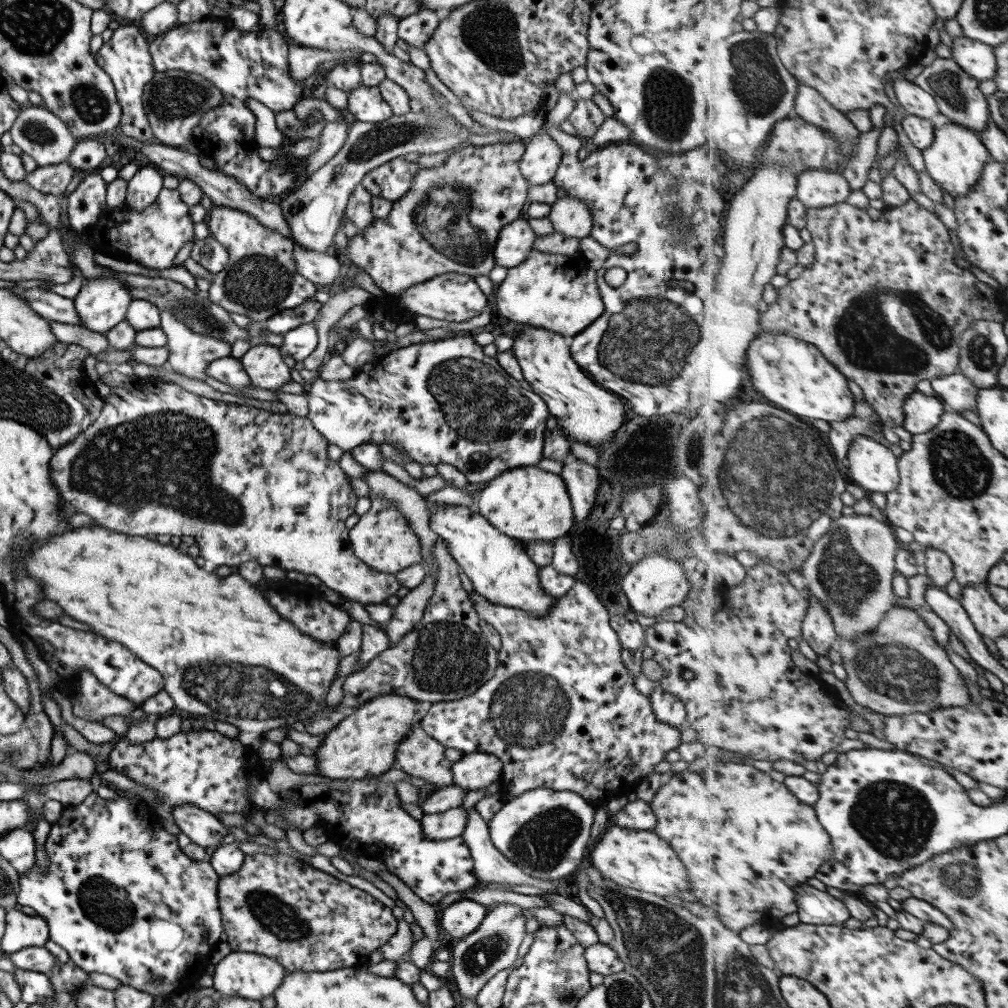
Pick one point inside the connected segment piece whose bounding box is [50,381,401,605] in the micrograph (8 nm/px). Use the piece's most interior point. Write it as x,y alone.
246,483

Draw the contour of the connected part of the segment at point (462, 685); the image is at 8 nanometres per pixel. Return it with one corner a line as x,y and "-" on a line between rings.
442,539
434,546
438,578
422,620
394,648
379,653
361,672
346,676
344,698
329,711
358,709
378,696
390,694
409,696
416,703
461,700
495,676
498,651
490,646
478,625
474,603
460,582
459,566

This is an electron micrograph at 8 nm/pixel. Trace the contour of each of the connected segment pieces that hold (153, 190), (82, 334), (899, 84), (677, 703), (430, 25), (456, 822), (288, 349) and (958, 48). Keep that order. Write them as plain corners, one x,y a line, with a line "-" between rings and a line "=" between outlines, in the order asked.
155,166
142,167
128,180
128,196
125,205
141,212
156,200
164,188
162,185
165,173
=
50,321
50,326
51,332
59,342
78,344
88,349
90,355
96,356
99,352
106,352
112,349
104,335
91,332
81,325
76,326
=
898,78
894,80
894,88
908,115
931,119
942,113
937,97
928,89
922,88
922,85
906,78
=
656,686
648,698
658,721
687,732
687,713
684,704
676,696
=
418,10
414,14
400,19
398,24
398,38
406,44
424,49
426,41
434,33
440,23
440,16
434,10
=
459,807
444,813
424,815
420,822
426,840
448,840
462,836
466,827
465,811
=
312,321
286,332
279,349
290,362
303,362
316,350
318,342
317,325
=
964,35
954,39
953,54
953,59
980,82
998,78
998,54
995,46

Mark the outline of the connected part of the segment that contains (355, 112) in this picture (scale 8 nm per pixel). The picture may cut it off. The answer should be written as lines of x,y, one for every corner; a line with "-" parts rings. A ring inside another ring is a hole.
362,84
347,95
346,110
351,119
364,123
384,122
393,115
378,86
367,87

